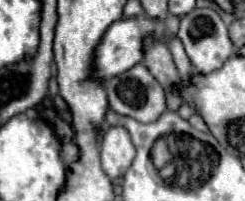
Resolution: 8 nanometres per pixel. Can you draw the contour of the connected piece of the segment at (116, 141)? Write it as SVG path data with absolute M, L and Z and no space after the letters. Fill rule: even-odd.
M109 127L101 145L101 169L109 179L119 179L129 169L135 157L135 147L131 145L129 133L123 127Z

